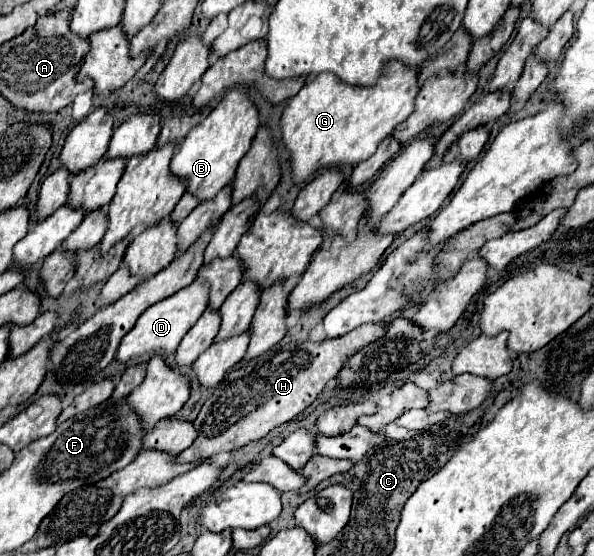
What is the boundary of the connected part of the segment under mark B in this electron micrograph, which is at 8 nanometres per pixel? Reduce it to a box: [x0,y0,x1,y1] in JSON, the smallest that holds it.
[170,89,258,201]

